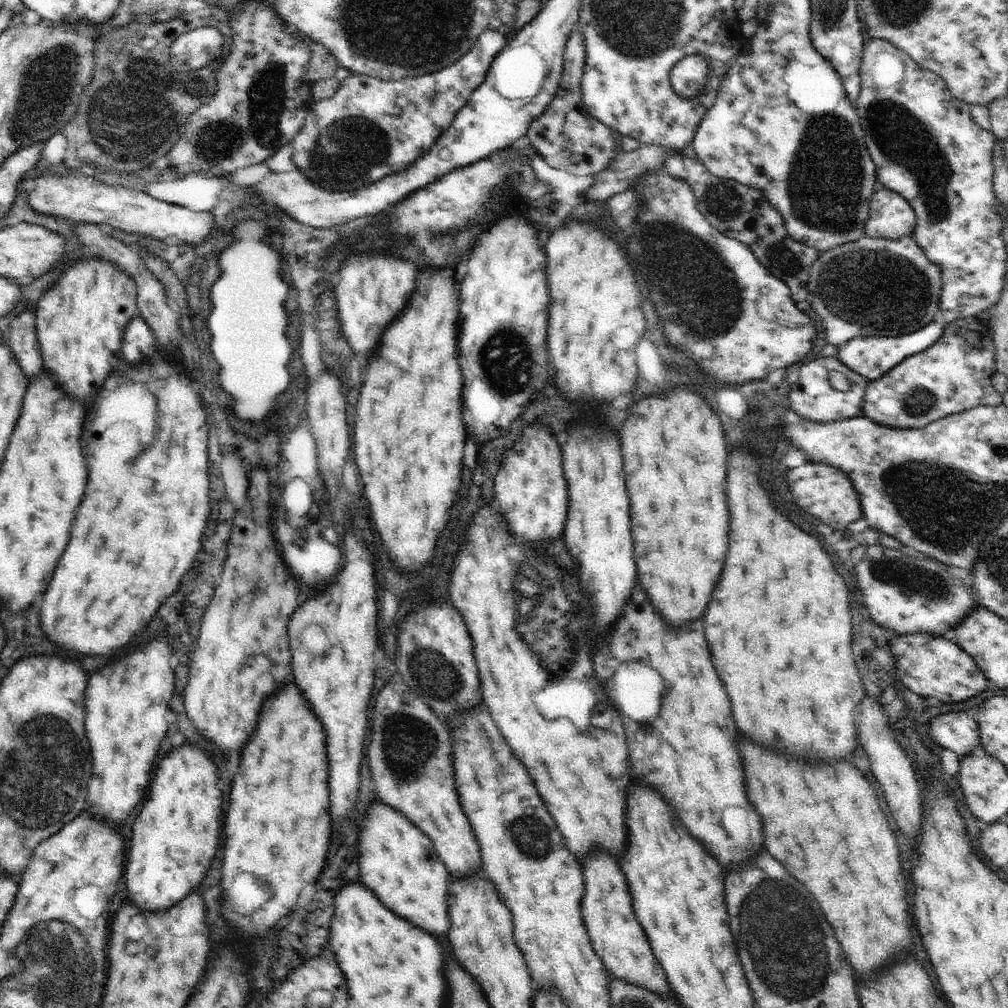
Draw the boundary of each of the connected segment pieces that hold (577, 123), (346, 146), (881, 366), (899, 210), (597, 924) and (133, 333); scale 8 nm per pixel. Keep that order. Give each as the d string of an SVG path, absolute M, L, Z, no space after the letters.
M576 26L566 43L564 70L556 92L542 114L530 124L527 132L532 148L544 157L548 165L577 177L596 176L608 168L620 147L616 132L584 109L581 80L585 56L584 35L581 28Z
M486 29L471 51L445 69L397 81L383 81L380 77L348 73L341 75L341 85L332 98L310 107L299 133L291 140L296 166L312 182L336 192L353 191L382 180L388 174L402 172L416 156L433 147L436 138L448 130L456 113L469 101L470 95L484 82L495 56L507 45L508 38L498 31Z
M937 316L930 324L922 327L922 330L914 331L907 335L899 337L856 337L849 340L844 346L839 348L837 359L845 364L849 369L861 374L869 381L879 379L891 368L894 368L899 362L902 362L910 355L922 352L934 344L937 338L944 334L944 323Z
M878 187L869 203L866 236L894 240L913 236L917 218L914 209L901 194Z
M598 850L590 854L588 858L584 858L582 862L584 862L582 870L586 880L586 894L582 900L582 918L586 922L594 950L602 958L608 972L618 976L620 980L624 978L640 986L646 986L652 992L670 992L666 974L660 962L656 960L656 956L652 954L646 932L636 920L636 914L632 910L632 896L618 860L612 854L606 854L606 850Z
M134 316L130 320L130 326L124 330L124 340L122 340L122 354L128 360L128 364L138 362L138 356L142 358L152 358L156 354L156 340L150 330L150 326L144 322L144 318Z

